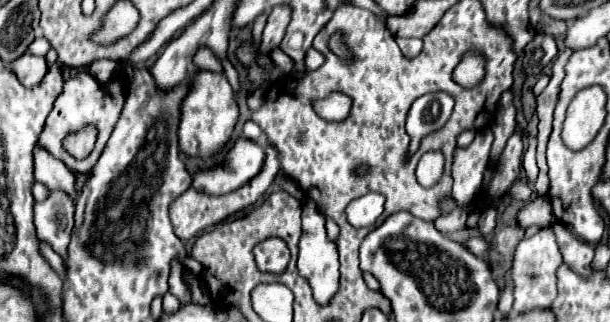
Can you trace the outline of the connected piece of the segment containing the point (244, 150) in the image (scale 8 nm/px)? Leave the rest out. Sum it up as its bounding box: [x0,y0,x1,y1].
[192,138,264,196]

